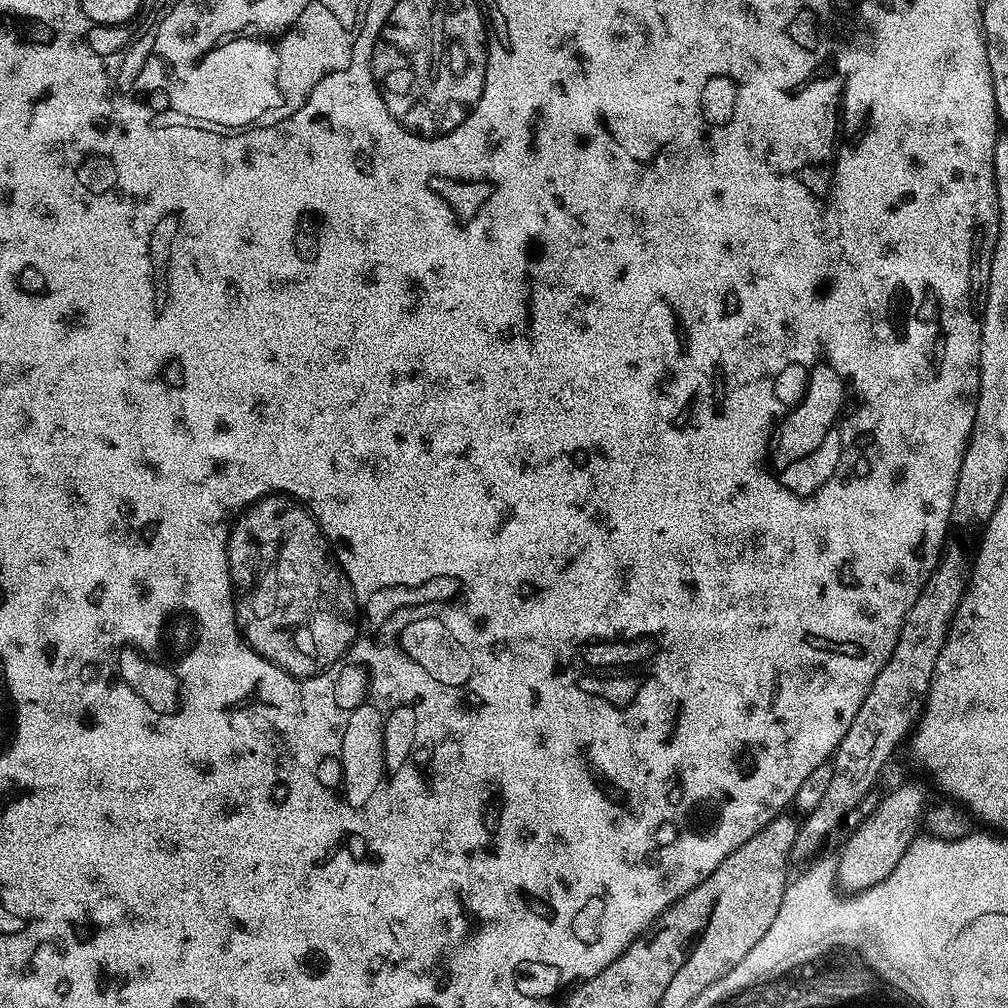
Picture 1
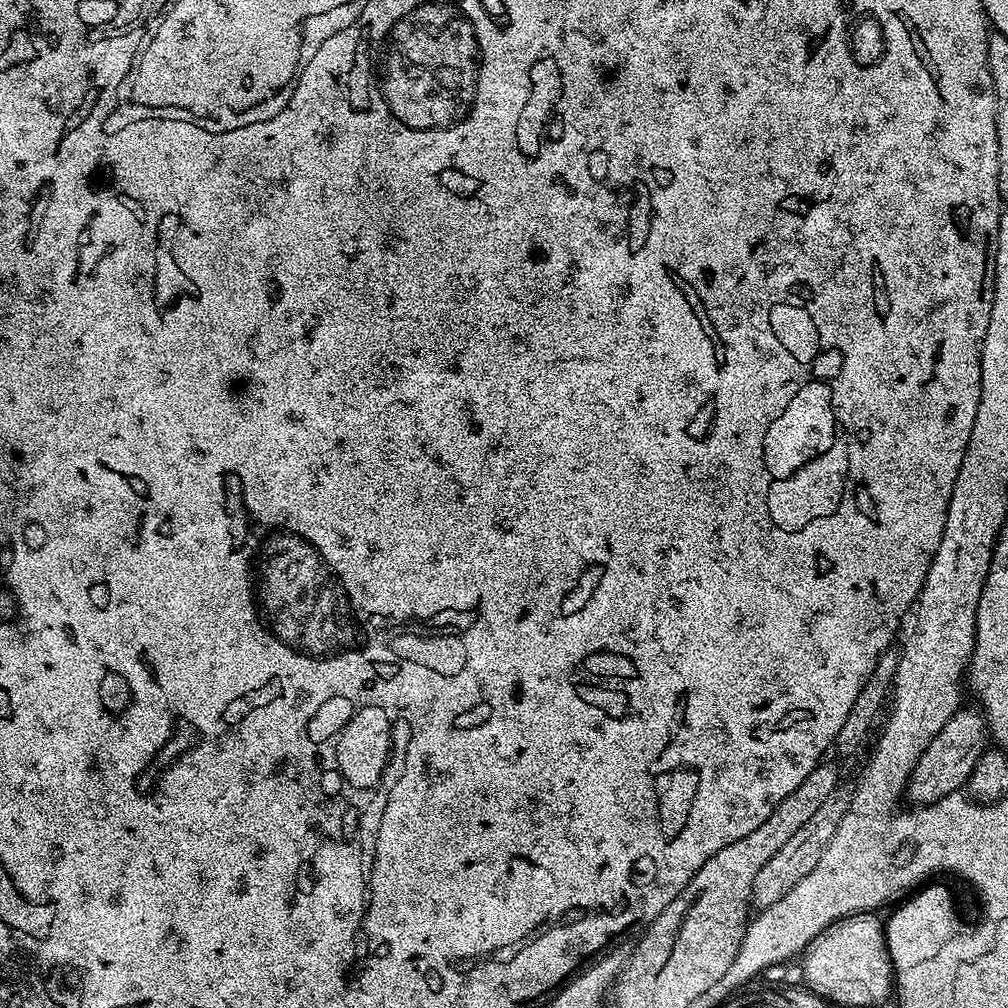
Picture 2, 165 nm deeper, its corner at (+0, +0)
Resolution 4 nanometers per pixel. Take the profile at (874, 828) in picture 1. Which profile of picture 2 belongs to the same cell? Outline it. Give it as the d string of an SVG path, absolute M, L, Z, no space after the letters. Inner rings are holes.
M964 706L953 712L946 726L936 730L930 746L926 746L926 750L912 767L906 785L906 796L907 799L912 799L913 805L933 804L946 798L951 792L961 791L967 785L979 756L984 753L990 740L983 715L973 708Z

